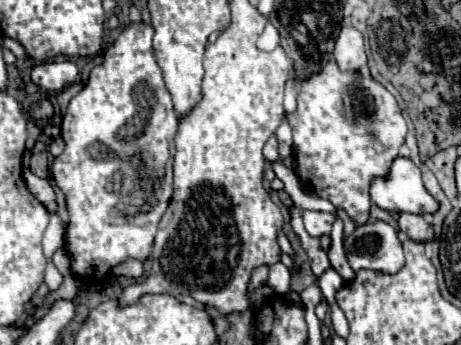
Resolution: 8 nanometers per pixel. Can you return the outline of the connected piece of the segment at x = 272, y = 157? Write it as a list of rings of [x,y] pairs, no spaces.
[[[272,136],[272,138],[266,142],[266,146],[264,146],[264,158],[266,158],[268,162],[276,162],[276,160],[280,160],[280,154],[278,154],[278,140],[276,140],[276,136]]]

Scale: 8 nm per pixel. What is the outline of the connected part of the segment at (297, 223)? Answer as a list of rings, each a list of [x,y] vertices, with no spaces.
[[[290,208],[290,224],[292,224],[292,230],[300,242],[300,246],[306,250],[308,254],[308,260],[310,260],[310,266],[312,266],[312,274],[316,278],[320,278],[328,268],[330,268],[330,262],[328,262],[328,256],[320,244],[320,238],[314,238],[306,232],[304,224],[302,224],[302,214],[298,208]]]

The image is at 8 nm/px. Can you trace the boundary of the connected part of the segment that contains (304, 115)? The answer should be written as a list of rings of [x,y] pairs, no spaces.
[[[330,60],[318,76],[300,84],[298,110],[288,114],[286,120],[294,132],[294,160],[298,176],[310,182],[320,198],[330,200],[334,206],[342,206],[356,224],[364,224],[370,214],[364,212],[364,204],[372,204],[368,196],[370,180],[372,176],[384,176],[388,164],[398,156],[398,148],[406,136],[406,120],[402,118],[394,96],[382,84],[372,80],[372,76],[340,72],[336,62]]]

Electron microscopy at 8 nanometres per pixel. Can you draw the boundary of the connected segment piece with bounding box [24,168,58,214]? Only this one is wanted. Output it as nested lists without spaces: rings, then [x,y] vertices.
[[[24,168],[24,180],[26,180],[26,186],[30,188],[30,192],[46,206],[46,210],[56,214],[58,206],[56,206],[56,194],[54,194],[52,184],[50,184],[46,178],[34,176],[28,168]]]

